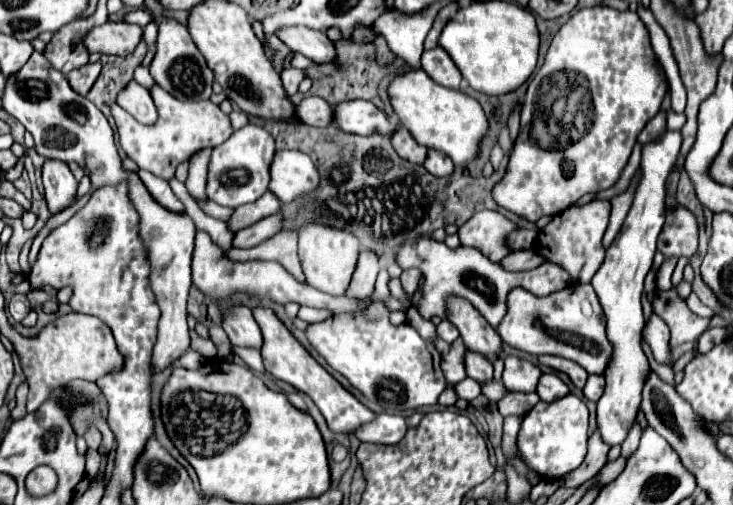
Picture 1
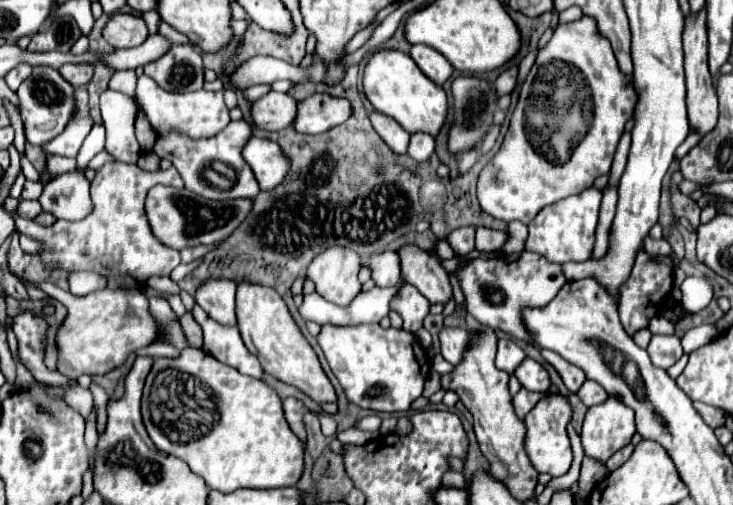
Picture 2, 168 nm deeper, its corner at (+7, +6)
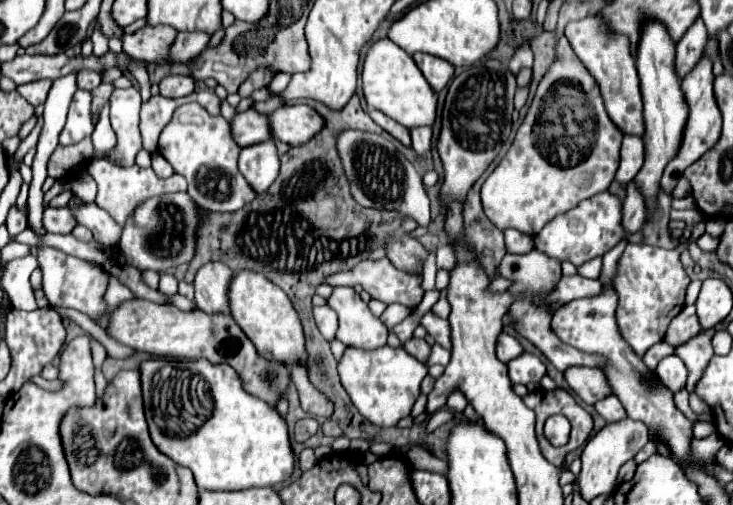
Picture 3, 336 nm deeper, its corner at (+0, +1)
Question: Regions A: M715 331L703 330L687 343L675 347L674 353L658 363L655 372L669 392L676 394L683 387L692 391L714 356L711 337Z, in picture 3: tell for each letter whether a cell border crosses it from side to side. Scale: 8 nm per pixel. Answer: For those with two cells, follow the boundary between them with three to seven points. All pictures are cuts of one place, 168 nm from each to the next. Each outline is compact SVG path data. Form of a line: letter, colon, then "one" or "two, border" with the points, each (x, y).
A: two, border (675, 352), (685, 365), (685, 386)

